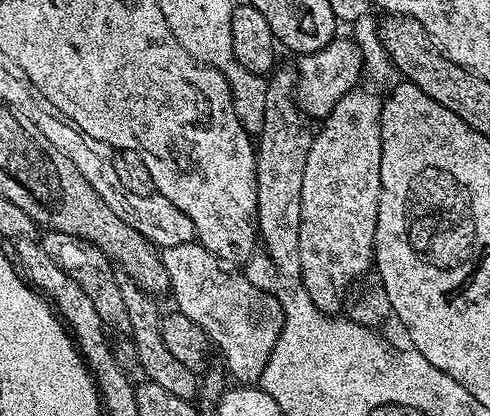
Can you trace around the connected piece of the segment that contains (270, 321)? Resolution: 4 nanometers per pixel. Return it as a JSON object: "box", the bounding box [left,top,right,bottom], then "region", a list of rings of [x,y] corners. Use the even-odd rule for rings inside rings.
{"box":[160,242,284,386],"region":[[[199,242],[163,249],[160,260],[166,266],[170,296],[176,299],[175,307],[186,314],[186,318],[198,322],[209,341],[220,347],[224,355],[223,367],[231,379],[232,376],[236,379],[233,381],[244,386],[255,385],[264,373],[284,325],[284,308],[279,299],[263,292],[268,290],[248,279],[243,271],[222,266],[221,260]]]}

